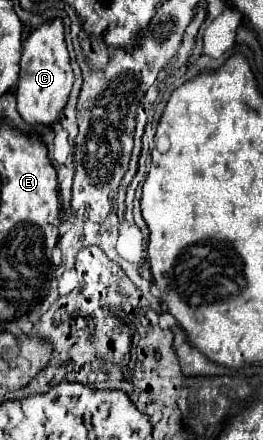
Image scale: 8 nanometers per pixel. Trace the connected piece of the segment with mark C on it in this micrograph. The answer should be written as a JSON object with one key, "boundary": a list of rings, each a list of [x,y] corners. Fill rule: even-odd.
{"boundary":[[[52,19],[38,29],[34,29],[28,39],[22,43],[22,61],[20,61],[20,79],[16,89],[18,113],[30,125],[52,125],[58,121],[62,109],[66,107],[70,89],[74,83],[74,73],[70,67],[70,55],[64,41],[62,19]]]}

